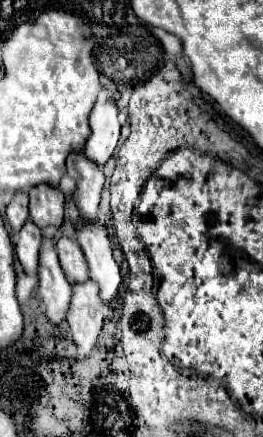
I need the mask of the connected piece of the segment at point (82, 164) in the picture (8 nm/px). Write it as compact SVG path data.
M72 151L66 159L66 169L68 175L78 183L72 201L80 213L80 221L96 221L100 191L104 185L102 167L90 161L84 151Z

